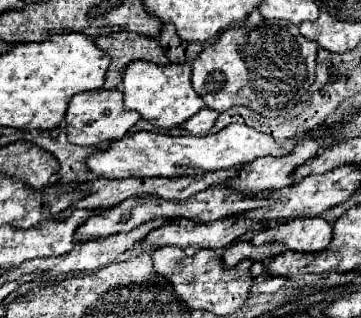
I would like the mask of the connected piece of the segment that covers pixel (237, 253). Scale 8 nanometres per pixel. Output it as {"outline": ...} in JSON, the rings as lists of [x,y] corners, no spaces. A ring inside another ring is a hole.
{"outline":[[[238,240],[238,242],[234,242],[232,246],[228,246],[228,248],[224,250],[224,260],[226,260],[226,264],[228,264],[230,268],[234,268],[240,260],[252,256],[252,248],[254,248],[254,246],[252,246],[248,240]]]}

